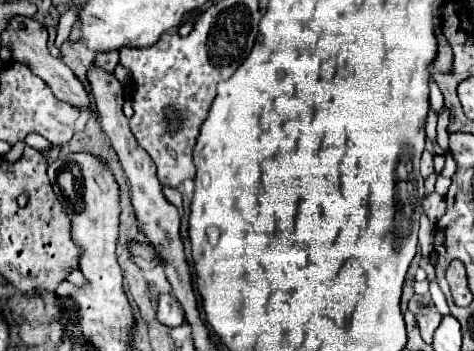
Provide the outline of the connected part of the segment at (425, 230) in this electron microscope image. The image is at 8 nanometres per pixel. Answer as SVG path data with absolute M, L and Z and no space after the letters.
M426 213L420 214L420 251L422 251L422 257L426 259L430 255L430 251L434 249L434 223L428 219Z

